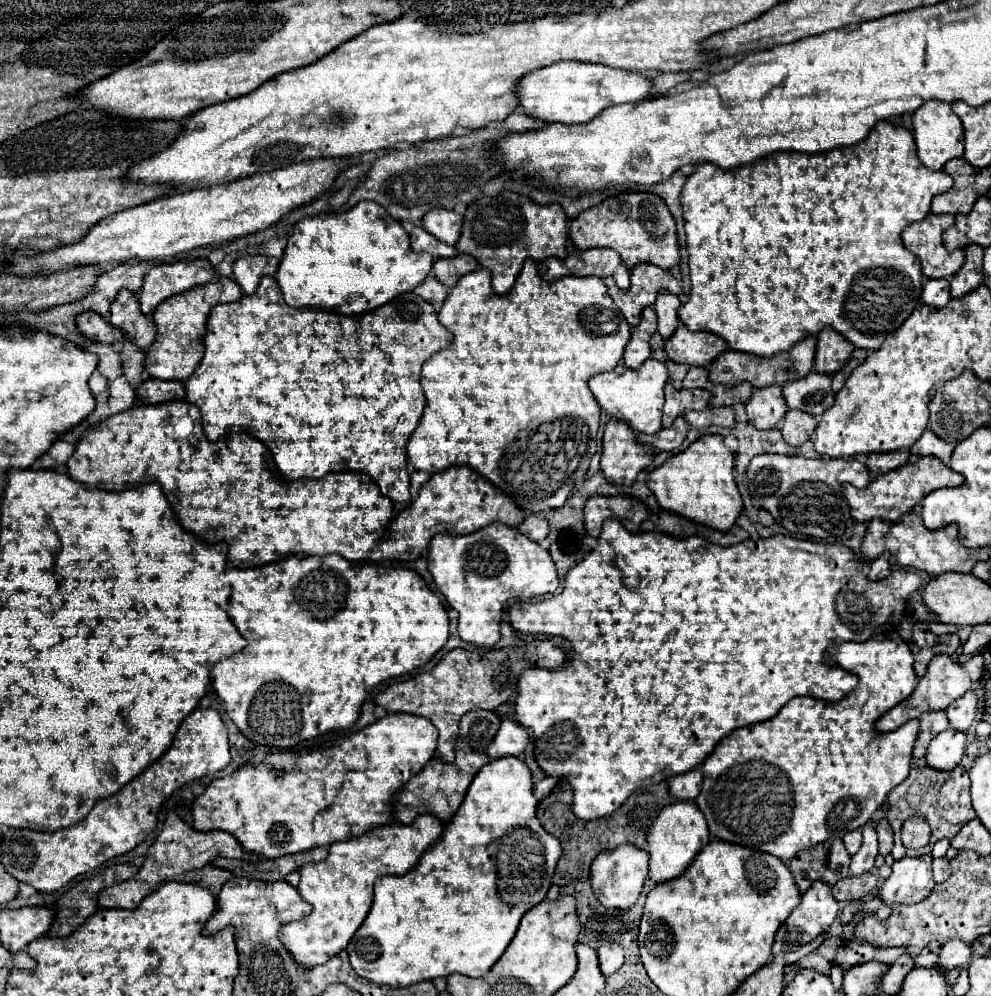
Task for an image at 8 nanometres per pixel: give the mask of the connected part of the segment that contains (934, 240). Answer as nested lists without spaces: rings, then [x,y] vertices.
[[[928,215],[902,231],[904,247],[920,259],[922,273],[930,279],[948,279],[964,263],[964,249],[948,253],[942,243],[942,233],[952,225],[952,215]]]

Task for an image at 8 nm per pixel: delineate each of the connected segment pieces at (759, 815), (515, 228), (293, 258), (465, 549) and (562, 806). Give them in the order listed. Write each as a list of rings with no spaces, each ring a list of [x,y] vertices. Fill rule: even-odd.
[[[896,631],[876,638],[864,643],[842,643],[826,651],[830,661],[858,675],[856,689],[844,699],[830,703],[812,697],[794,697],[774,719],[736,729],[716,745],[714,753],[702,763],[704,781],[694,801],[706,817],[712,837],[790,861],[800,849],[808,849],[832,837],[842,839],[846,833],[864,827],[874,811],[880,809],[890,789],[908,777],[912,747],[918,737],[918,721],[908,721],[890,733],[878,733],[874,725],[880,715],[914,691],[918,683],[912,667],[914,655]]]
[[[502,189],[496,195],[482,195],[472,201],[464,213],[464,225],[456,249],[476,257],[476,261],[490,269],[492,289],[498,295],[506,295],[526,259],[544,261],[548,257],[566,257],[568,225],[566,213],[558,203],[538,205],[528,195],[518,195],[514,191]]]
[[[362,201],[342,215],[320,213],[296,223],[276,273],[276,281],[282,289],[286,305],[296,309],[310,305],[328,311],[342,307],[344,315],[358,315],[372,311],[392,301],[400,293],[408,293],[418,287],[432,271],[434,259],[428,253],[414,253],[410,249],[410,237],[404,227],[384,213],[386,209],[378,203]]]
[[[492,523],[470,535],[442,533],[432,537],[428,571],[450,607],[458,611],[458,635],[478,647],[498,643],[500,613],[508,599],[532,599],[554,593],[560,585],[550,553],[502,523]]]
[[[562,779],[556,785],[556,789],[544,801],[540,801],[538,811],[536,811],[536,817],[540,819],[542,827],[550,835],[560,839],[562,849],[564,849],[564,853],[562,853],[562,857],[558,861],[556,873],[552,877],[552,883],[558,885],[558,887],[566,887],[574,879],[588,879],[590,877],[590,865],[596,859],[596,855],[606,851],[606,849],[614,849],[620,843],[630,843],[630,845],[636,845],[636,847],[644,849],[646,847],[648,829],[652,827],[652,821],[658,817],[660,809],[664,805],[668,805],[668,801],[672,803],[674,799],[668,793],[668,783],[662,781],[662,783],[656,783],[656,785],[648,785],[648,787],[636,789],[624,801],[624,805],[620,805],[620,809],[616,809],[612,815],[602,817],[602,819],[594,819],[594,821],[582,821],[570,809],[572,789],[570,789],[568,781]]]

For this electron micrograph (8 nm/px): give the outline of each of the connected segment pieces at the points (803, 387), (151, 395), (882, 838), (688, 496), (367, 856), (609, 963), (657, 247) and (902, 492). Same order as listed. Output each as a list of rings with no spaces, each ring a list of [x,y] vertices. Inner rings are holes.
[[[812,371],[804,379],[788,381],[784,385],[784,399],[790,409],[800,409],[814,417],[820,417],[834,403],[830,375]]]
[[[146,379],[136,389],[138,403],[142,403],[142,405],[158,405],[158,403],[168,403],[168,401],[178,401],[178,399],[184,399],[184,395],[186,395],[186,391],[180,381]]]
[[[878,819],[874,829],[878,833],[878,851],[880,855],[886,857],[892,851],[892,827],[888,825],[886,819]]]
[[[704,435],[698,441],[694,441],[686,451],[670,457],[664,465],[654,469],[648,475],[648,489],[656,495],[658,505],[662,509],[668,509],[672,513],[680,513],[680,517],[688,517],[688,521],[696,521],[700,525],[708,525],[716,531],[728,531],[738,515],[742,513],[742,497],[738,493],[738,487],[734,483],[734,455],[732,451],[724,445],[720,435]]]
[[[420,815],[410,825],[392,823],[376,827],[356,839],[336,841],[328,847],[328,857],[324,861],[300,867],[298,893],[312,905],[312,913],[304,919],[290,921],[290,925],[282,925],[278,933],[296,963],[304,969],[312,969],[344,951],[370,911],[374,881],[386,873],[410,871],[422,853],[440,839],[442,831],[444,825],[436,817]]]
[[[616,943],[612,945],[604,945],[598,949],[598,961],[600,961],[600,971],[604,977],[612,975],[614,971],[618,971],[624,963],[624,949]]]
[[[626,191],[604,199],[592,209],[586,209],[576,219],[572,219],[570,237],[578,249],[614,249],[628,269],[634,269],[640,263],[672,269],[680,261],[676,221],[670,215],[666,203],[658,195],[646,191]]]
[[[920,457],[916,463],[906,463],[900,469],[884,473],[876,477],[866,489],[856,489],[852,485],[844,485],[842,493],[850,505],[850,515],[858,523],[870,523],[872,519],[898,521],[904,513],[912,511],[928,493],[942,487],[960,487],[964,477],[952,469],[948,469],[936,457]]]

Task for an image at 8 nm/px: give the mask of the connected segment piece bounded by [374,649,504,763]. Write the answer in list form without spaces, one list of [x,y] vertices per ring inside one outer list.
[[[452,649],[444,653],[440,663],[432,669],[422,673],[422,677],[414,677],[408,681],[392,683],[386,691],[378,693],[374,703],[382,705],[386,711],[402,711],[430,719],[436,729],[440,731],[438,737],[438,757],[444,763],[454,761],[454,745],[459,735],[459,723],[464,713],[474,709],[488,709],[496,711],[498,705],[504,703],[504,693],[498,691],[498,683],[484,683],[484,655],[472,653],[464,649]]]

